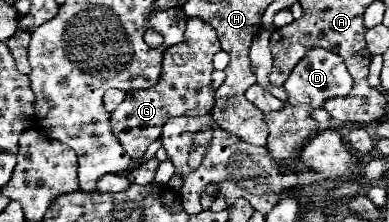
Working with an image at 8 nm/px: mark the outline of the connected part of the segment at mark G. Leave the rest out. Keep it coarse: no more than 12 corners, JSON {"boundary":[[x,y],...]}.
{"boundary":[[189,19],[159,83],[111,115],[133,161],[169,117],[213,111],[217,33]]}

